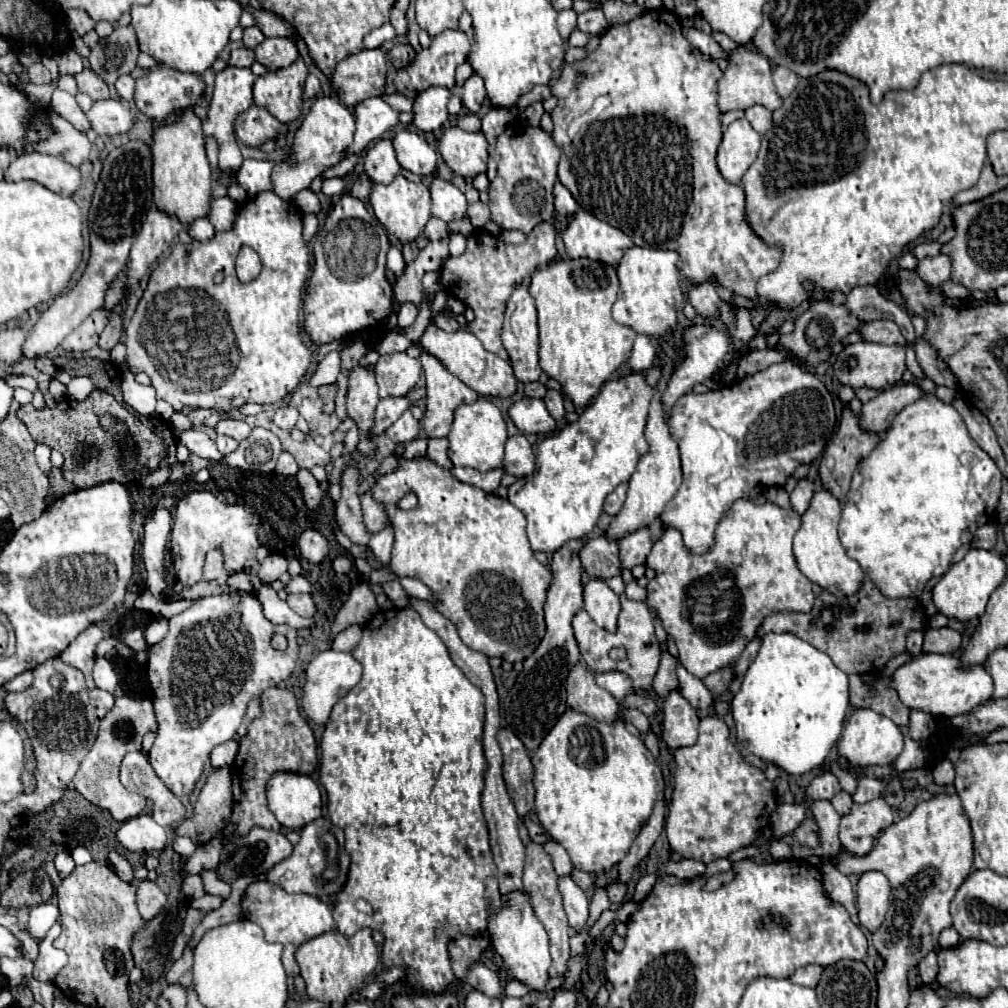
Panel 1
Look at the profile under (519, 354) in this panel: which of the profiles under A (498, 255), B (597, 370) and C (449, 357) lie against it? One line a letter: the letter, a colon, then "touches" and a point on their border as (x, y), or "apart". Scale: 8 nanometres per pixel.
A: touches (503, 320)
B: touches (536, 324)
C: touches (513, 371)

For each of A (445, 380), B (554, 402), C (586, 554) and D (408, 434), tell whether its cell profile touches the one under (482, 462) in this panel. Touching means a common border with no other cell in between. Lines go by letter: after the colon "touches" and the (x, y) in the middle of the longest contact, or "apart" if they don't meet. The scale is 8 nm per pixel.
A: touches (456, 411)
B: apart
C: apart
D: apart

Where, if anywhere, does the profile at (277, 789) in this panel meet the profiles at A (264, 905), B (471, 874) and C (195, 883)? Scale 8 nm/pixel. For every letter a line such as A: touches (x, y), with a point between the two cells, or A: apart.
A: apart
B: touches (323, 795)
C: apart

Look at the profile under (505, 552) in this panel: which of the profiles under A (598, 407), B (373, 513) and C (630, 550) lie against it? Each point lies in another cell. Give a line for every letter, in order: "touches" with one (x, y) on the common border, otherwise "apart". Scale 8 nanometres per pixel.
A: touches (525, 522)
B: touches (382, 504)
C: apart

